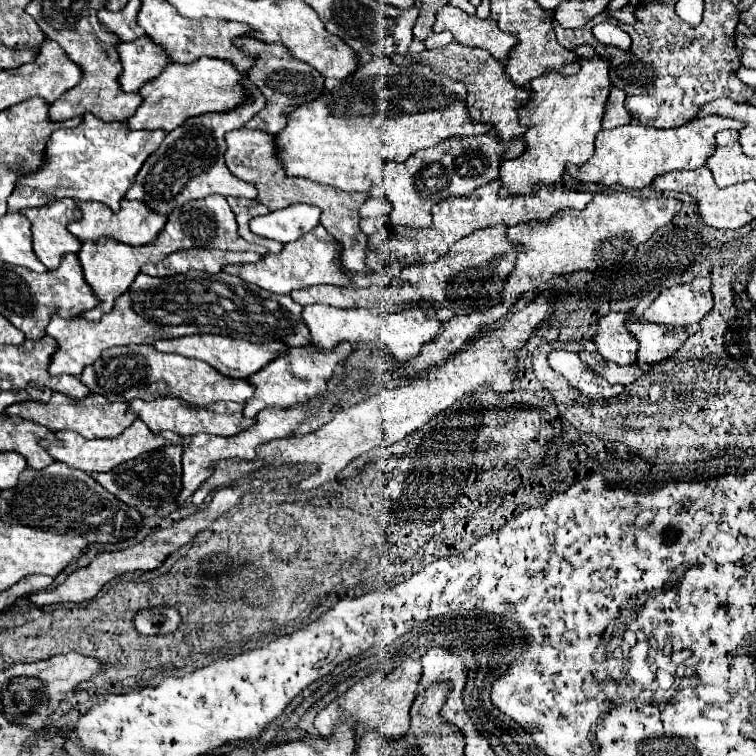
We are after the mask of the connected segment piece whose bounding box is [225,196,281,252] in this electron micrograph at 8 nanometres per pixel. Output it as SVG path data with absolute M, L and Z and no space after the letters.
M227 196L225 198L231 206L231 210L235 212L237 216L237 224L239 224L239 236L245 238L247 242L253 242L253 244L261 244L261 246L267 246L269 252L279 252L281 246L275 242L275 240L267 240L267 238L261 238L261 236L255 236L251 230L249 230L249 218L255 218L255 216L263 216L263 214L269 214L269 208L259 204L257 200L249 200L249 198L231 198Z

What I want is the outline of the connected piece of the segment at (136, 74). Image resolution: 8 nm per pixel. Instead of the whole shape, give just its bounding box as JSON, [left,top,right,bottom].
[117,36,171,92]

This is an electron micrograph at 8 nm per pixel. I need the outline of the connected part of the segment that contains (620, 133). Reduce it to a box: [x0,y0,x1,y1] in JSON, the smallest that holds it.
[567,116,743,190]

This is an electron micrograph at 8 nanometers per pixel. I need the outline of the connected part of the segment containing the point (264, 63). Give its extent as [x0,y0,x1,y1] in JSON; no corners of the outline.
[239,40,325,134]

